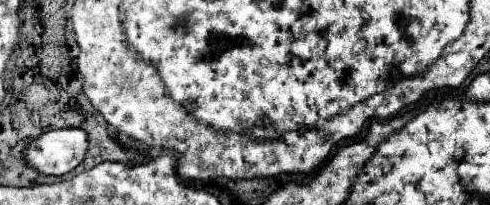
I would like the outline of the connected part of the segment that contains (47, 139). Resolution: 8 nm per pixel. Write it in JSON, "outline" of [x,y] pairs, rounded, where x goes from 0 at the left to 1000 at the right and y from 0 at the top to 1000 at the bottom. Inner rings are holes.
{"outline":[[[129,624],[84,654],[47,732],[47,780],[96,859],[129,859],[169,790],[178,654],[161,624]]]}

